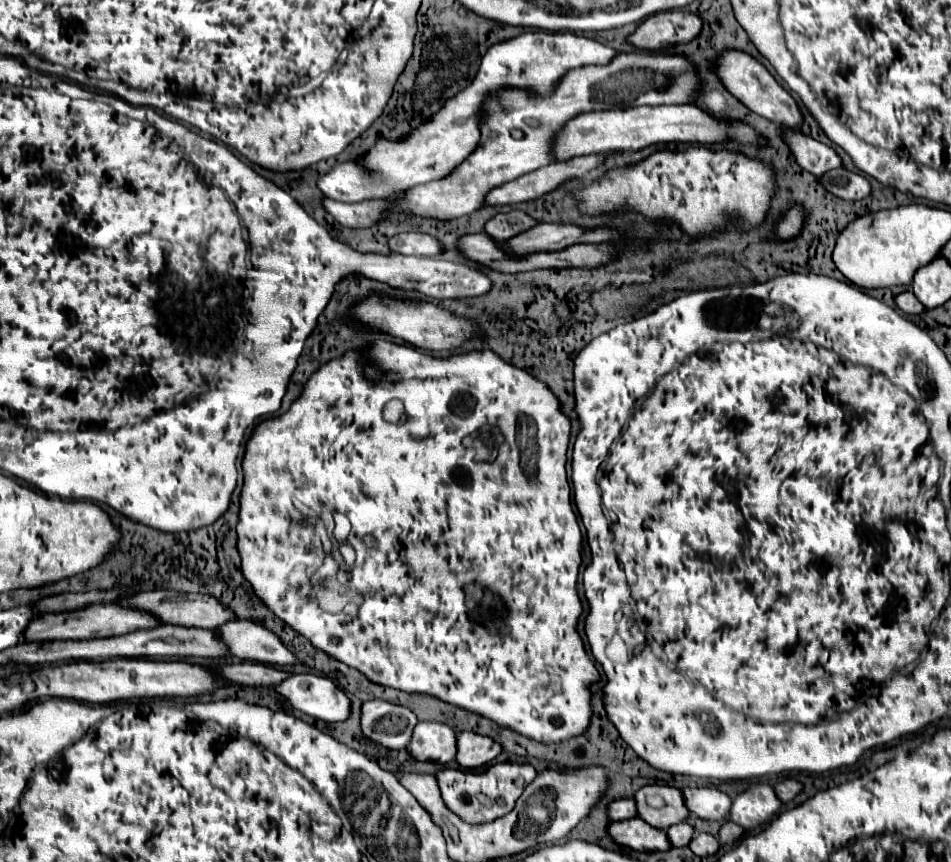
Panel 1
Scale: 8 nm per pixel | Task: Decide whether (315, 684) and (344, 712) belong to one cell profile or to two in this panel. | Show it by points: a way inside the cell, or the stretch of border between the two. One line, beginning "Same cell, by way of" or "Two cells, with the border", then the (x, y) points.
Same cell, by way of (341, 712)

